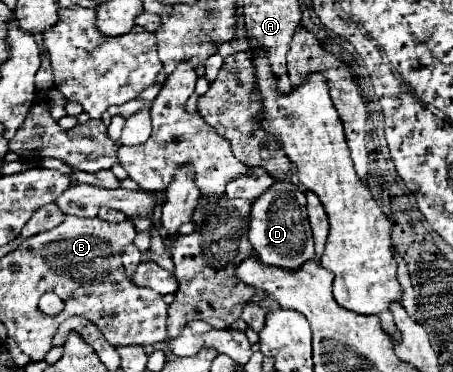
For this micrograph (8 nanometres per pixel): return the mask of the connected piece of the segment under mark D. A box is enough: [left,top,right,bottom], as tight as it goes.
[248,181,314,269]

